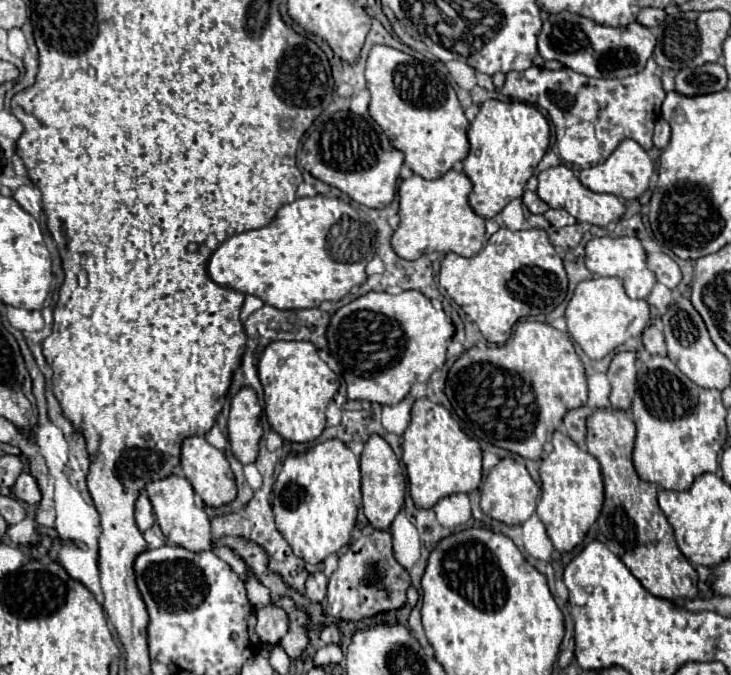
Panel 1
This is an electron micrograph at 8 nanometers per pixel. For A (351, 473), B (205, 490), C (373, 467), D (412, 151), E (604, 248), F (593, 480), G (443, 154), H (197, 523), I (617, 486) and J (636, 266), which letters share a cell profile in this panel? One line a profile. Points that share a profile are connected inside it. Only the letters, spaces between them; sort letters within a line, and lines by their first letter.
A
B
C
D G
E J
F
H
I

